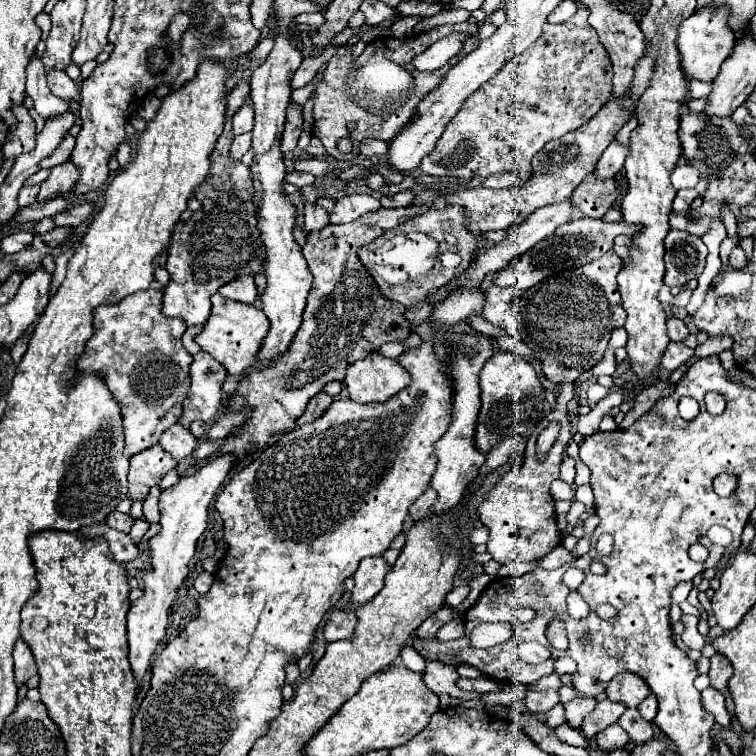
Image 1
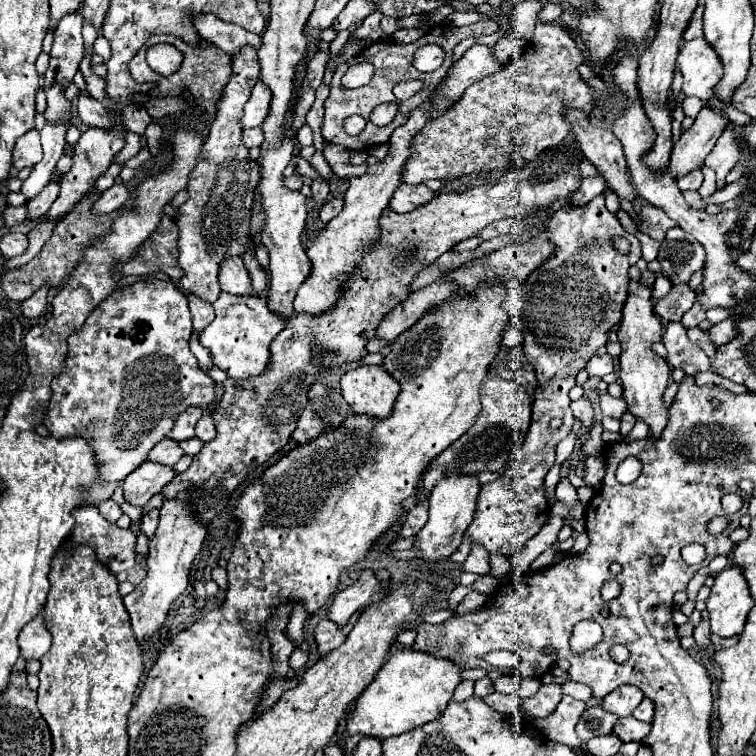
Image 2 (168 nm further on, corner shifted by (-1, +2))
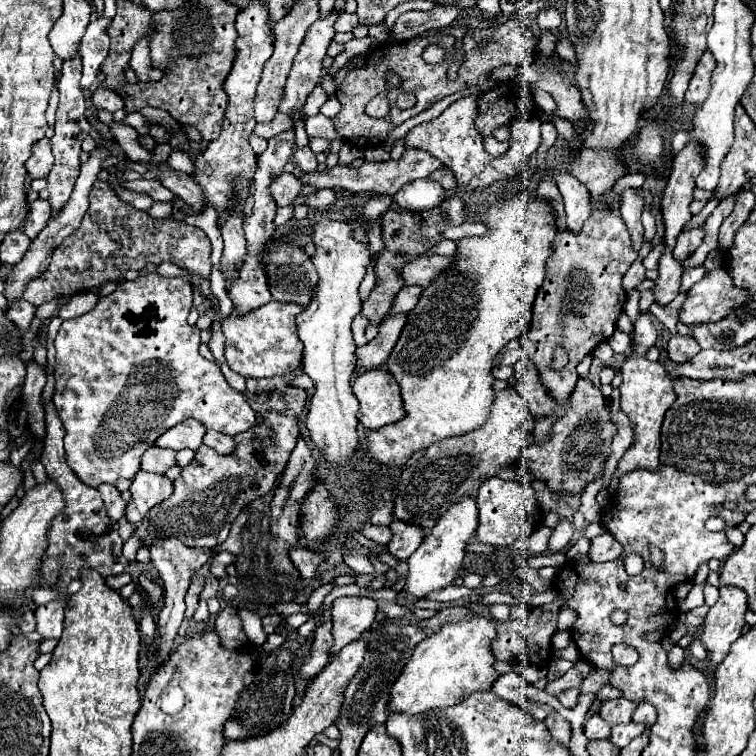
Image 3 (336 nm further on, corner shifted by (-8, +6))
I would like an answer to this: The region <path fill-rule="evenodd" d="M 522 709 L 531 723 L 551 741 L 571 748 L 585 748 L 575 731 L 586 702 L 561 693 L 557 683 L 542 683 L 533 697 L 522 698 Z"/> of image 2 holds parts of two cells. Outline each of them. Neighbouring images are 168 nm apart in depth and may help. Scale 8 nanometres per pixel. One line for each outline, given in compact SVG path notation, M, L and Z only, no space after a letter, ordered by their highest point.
M542 683L533 697L522 698L522 709L530 719L543 718L556 709L562 700L561 686L557 683Z
M563 695L552 713L543 718L533 718L531 723L543 731L551 741L567 745L571 748L585 748L575 731L580 716L586 710L586 702L569 695Z

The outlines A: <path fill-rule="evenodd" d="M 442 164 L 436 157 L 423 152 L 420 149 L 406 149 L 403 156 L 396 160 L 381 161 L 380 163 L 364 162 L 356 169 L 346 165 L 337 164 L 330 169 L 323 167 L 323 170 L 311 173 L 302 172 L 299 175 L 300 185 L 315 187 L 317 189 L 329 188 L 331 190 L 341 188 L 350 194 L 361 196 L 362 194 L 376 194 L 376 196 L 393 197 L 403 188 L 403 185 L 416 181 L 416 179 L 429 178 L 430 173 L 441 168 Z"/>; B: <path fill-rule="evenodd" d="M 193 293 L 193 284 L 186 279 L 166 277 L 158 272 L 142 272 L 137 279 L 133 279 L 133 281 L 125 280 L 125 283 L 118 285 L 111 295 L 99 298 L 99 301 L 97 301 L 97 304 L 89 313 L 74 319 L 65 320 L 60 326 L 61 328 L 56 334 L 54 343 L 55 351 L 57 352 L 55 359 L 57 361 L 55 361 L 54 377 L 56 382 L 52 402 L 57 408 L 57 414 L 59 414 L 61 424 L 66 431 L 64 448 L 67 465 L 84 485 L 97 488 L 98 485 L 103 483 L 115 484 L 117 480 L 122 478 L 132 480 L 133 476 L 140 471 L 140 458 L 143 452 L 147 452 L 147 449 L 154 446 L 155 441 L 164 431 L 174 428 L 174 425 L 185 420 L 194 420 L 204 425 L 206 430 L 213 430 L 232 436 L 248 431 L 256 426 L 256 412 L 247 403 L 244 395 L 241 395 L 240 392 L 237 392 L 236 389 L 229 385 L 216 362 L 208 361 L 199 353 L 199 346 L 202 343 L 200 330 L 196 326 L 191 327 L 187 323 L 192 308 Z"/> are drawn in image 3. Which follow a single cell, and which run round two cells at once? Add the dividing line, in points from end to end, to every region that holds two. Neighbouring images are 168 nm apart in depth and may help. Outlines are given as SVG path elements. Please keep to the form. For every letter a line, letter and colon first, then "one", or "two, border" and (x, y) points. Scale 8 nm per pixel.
A: one
B: one

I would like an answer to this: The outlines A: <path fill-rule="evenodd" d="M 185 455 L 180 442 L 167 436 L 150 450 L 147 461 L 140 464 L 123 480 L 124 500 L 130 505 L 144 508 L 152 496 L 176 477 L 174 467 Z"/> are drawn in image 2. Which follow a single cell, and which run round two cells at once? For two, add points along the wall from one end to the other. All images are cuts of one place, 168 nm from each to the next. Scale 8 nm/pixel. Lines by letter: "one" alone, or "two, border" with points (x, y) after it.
A: two, border (147, 460), (154, 460), (173, 467)

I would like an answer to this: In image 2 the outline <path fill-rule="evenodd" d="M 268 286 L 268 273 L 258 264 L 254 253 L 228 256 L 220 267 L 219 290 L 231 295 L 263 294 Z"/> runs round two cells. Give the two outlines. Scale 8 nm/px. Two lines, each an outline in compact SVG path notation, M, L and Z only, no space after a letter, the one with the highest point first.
M254 253L241 256L244 265L247 266L248 274L251 274L253 286L255 286L255 294L263 294L268 286L268 273L258 264L258 260Z
M228 256L220 267L219 290L231 295L249 296L255 294L251 274L241 256Z

